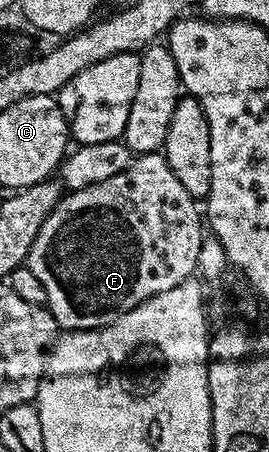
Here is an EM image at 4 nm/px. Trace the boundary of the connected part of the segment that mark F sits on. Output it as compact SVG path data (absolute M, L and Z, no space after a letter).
M165 153L140 154L124 172L100 180L100 184L63 193L56 208L40 224L25 265L44 284L46 306L63 331L98 330L152 296L189 283L190 273L198 270L202 230L204 234L203 211L168 168Z

